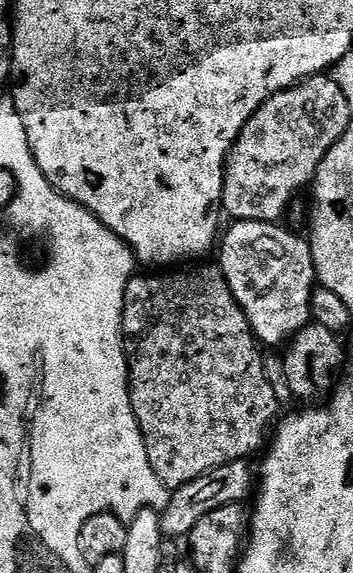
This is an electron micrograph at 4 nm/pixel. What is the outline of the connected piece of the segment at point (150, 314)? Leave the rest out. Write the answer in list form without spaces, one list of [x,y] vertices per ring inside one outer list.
[[[193,266],[182,267],[185,268],[182,272],[157,270],[154,271],[157,272],[154,276],[134,274],[125,291],[125,305],[123,306],[123,318],[121,319],[121,335],[125,342],[125,354],[129,358],[131,406],[135,410],[135,418],[139,422],[141,433],[145,436],[147,458],[151,458],[151,470],[155,470],[157,477],[170,490],[181,488],[187,482],[195,482],[195,478],[199,478],[227,462],[252,457],[252,452],[259,451],[258,453],[260,453],[266,447],[267,437],[279,416],[279,411],[277,412],[277,392],[273,389],[268,374],[265,373],[265,360],[261,357],[260,350],[262,351],[262,349],[259,347],[259,341],[253,335],[253,327],[247,322],[239,302],[235,302],[220,267],[189,267]]]

